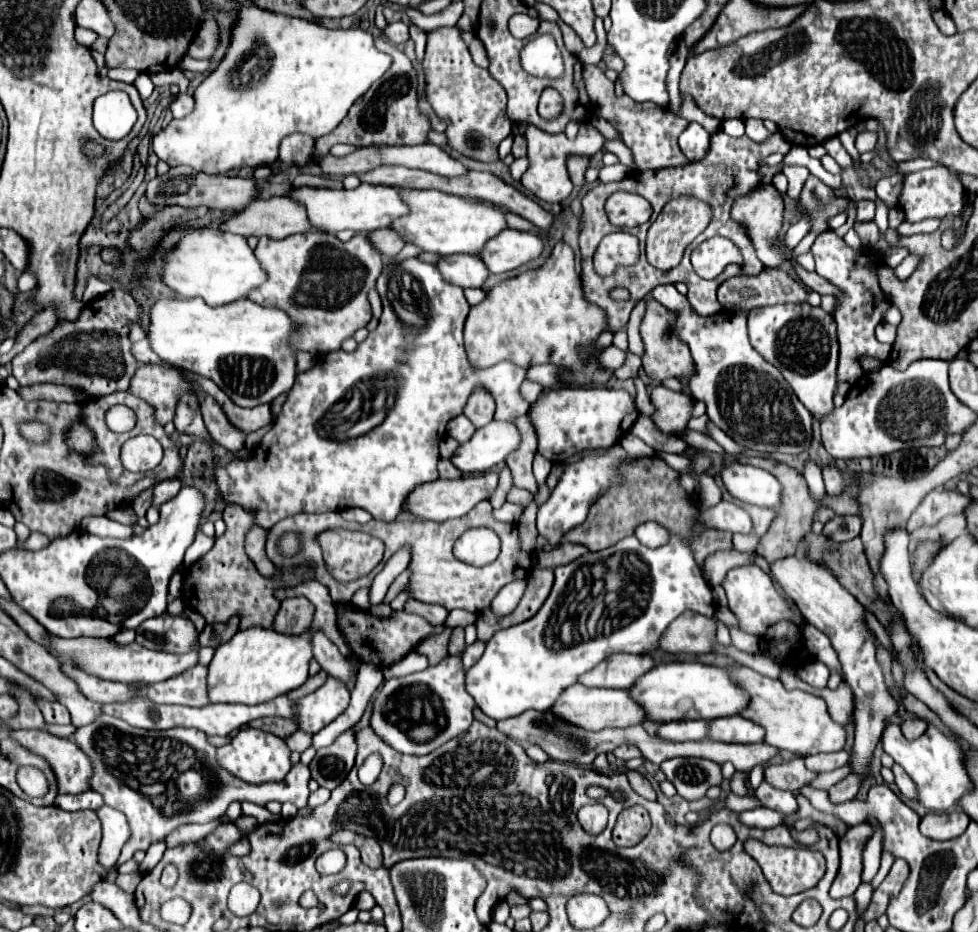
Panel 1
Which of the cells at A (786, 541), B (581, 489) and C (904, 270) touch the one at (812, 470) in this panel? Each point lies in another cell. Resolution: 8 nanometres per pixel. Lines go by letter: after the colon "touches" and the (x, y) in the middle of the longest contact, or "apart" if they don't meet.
A: touches (809, 490)
B: apart
C: apart

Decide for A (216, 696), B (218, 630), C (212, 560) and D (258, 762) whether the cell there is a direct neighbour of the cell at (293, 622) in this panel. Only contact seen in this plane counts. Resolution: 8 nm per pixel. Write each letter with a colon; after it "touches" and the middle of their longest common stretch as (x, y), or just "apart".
A: touches (286, 634)
B: apart
C: touches (275, 613)
D: apart

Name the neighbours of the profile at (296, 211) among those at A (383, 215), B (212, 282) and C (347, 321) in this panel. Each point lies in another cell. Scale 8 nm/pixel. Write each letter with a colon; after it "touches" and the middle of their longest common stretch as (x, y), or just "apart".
A: touches (305, 210)
B: touches (232, 232)
C: touches (286, 236)

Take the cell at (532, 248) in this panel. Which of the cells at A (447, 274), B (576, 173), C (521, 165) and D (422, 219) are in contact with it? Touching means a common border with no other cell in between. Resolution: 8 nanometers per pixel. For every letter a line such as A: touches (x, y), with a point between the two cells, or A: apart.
A: touches (483, 264)
B: apart
C: apart
D: touches (490, 237)

